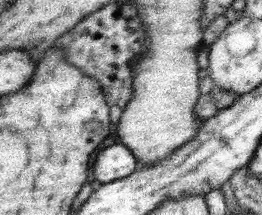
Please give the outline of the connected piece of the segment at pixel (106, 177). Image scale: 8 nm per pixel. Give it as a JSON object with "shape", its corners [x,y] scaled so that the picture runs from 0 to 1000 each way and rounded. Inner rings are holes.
{"shape":[[[447,651],[420,660],[393,693],[382,693],[378,721],[366,726],[355,795],[359,833],[385,856],[439,847],[500,819],[527,781],[515,712],[485,674]]]}

